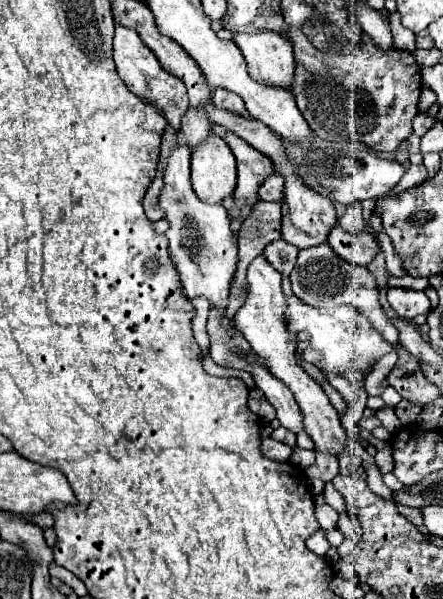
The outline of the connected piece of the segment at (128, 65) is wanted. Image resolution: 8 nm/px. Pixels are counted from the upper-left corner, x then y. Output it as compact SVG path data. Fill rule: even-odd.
M116 24L116 32L114 32L114 62L116 62L116 70L118 70L118 76L122 78L122 82L136 96L140 96L144 102L158 104L158 108L162 110L162 114L168 120L168 124L174 130L180 130L180 120L182 120L184 112L188 110L186 88L182 86L182 82L178 82L178 78L174 78L170 72L166 72L160 66L158 58L152 54L150 48L146 48L146 44L140 40L136 30L126 28L122 24Z

